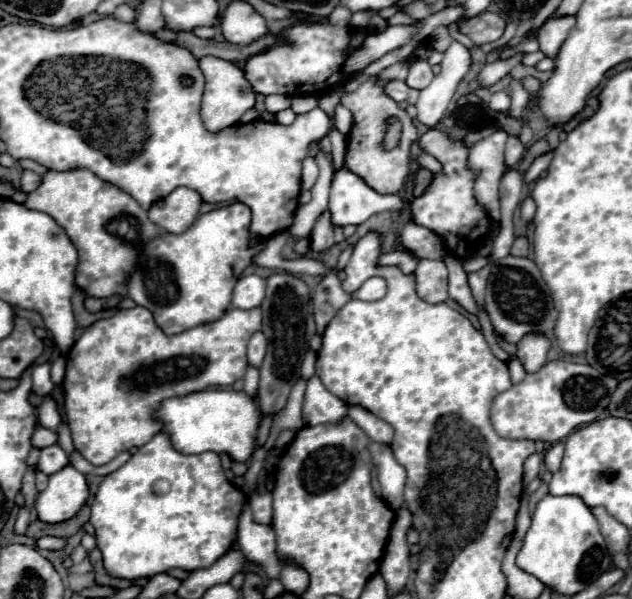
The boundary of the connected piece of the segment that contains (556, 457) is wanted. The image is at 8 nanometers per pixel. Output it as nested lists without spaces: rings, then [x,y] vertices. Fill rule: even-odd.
[[[555,443],[547,453],[545,453],[545,467],[547,471],[555,473],[561,467],[561,459],[563,459],[563,443]]]

